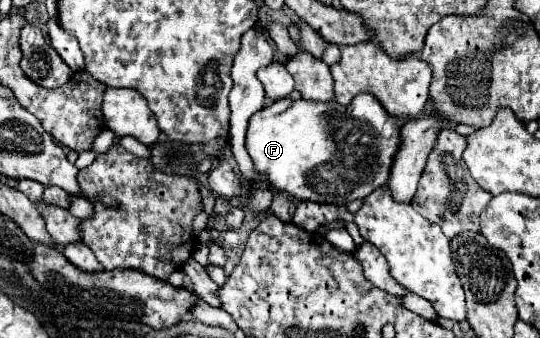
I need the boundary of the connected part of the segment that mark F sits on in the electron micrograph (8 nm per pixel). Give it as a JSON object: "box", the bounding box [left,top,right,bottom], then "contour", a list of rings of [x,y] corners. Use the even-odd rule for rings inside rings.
{"box":[246,93,400,205],"contour":[[[360,93],[346,107],[336,101],[320,103],[320,101],[306,101],[306,99],[300,99],[300,101],[282,99],[282,101],[274,101],[268,107],[262,107],[256,115],[252,115],[248,133],[246,133],[246,151],[250,159],[254,161],[256,171],[266,177],[270,189],[284,191],[302,201],[346,205],[354,199],[364,199],[366,195],[370,195],[374,189],[382,187],[388,181],[392,155],[396,155],[396,143],[400,137],[398,127],[390,123],[398,123],[398,119],[390,117],[384,111],[384,107],[378,103],[378,99],[372,97],[370,93]],[[384,123],[388,125],[386,143],[382,143],[380,139],[380,129],[384,127]],[[340,151],[342,151],[342,163],[340,163],[342,169],[340,165],[334,165],[338,161],[336,153],[340,155]]]}

